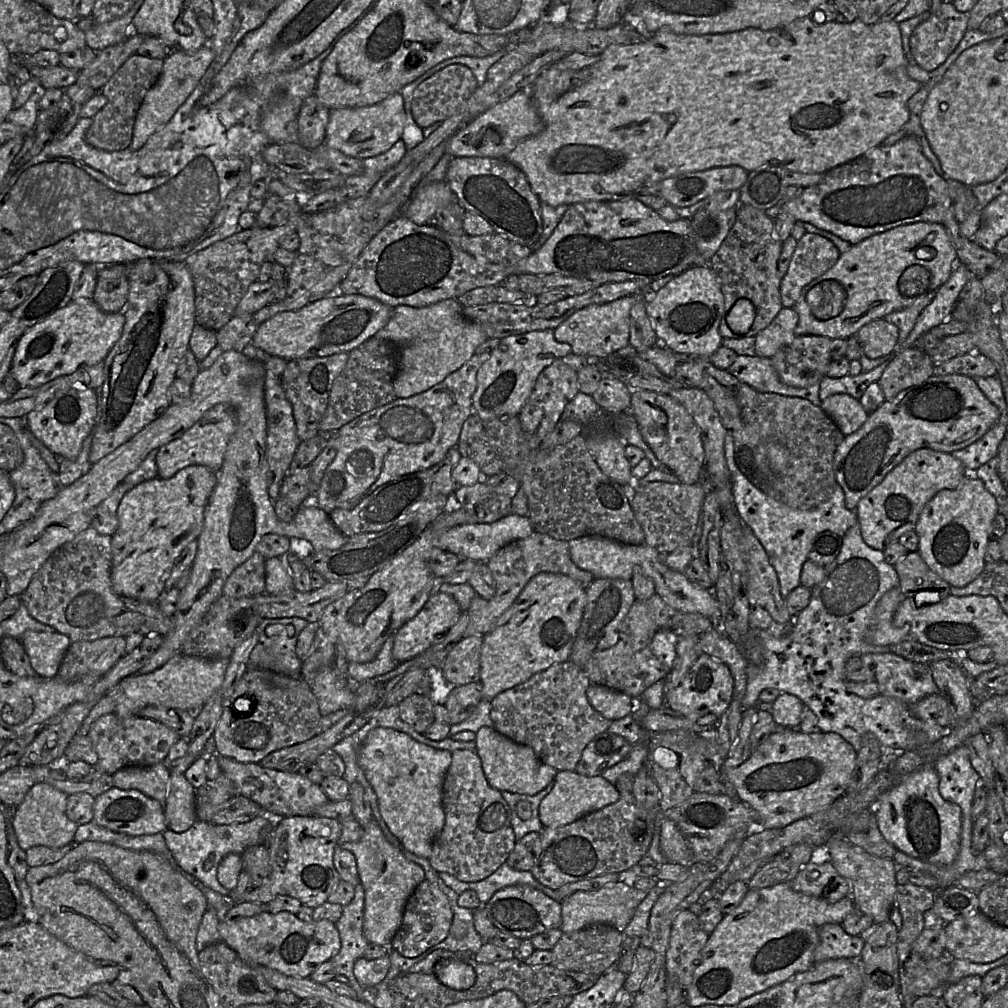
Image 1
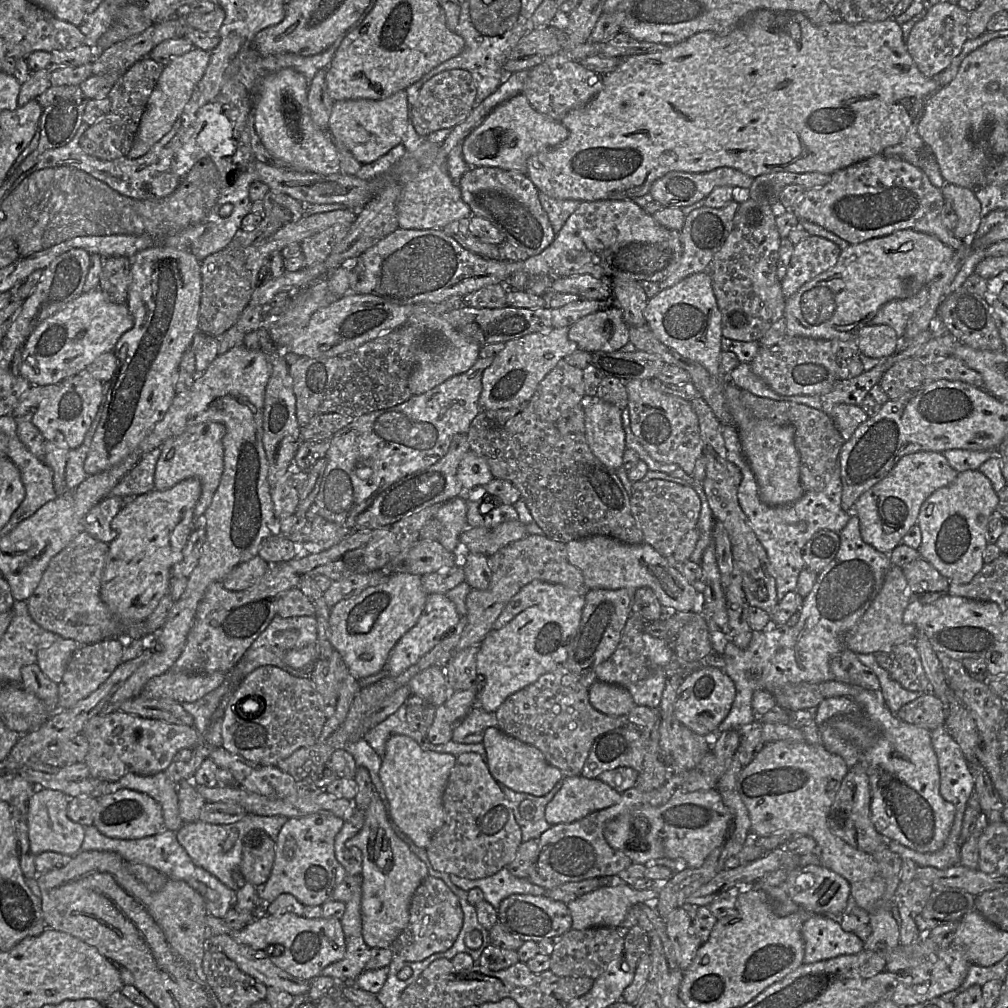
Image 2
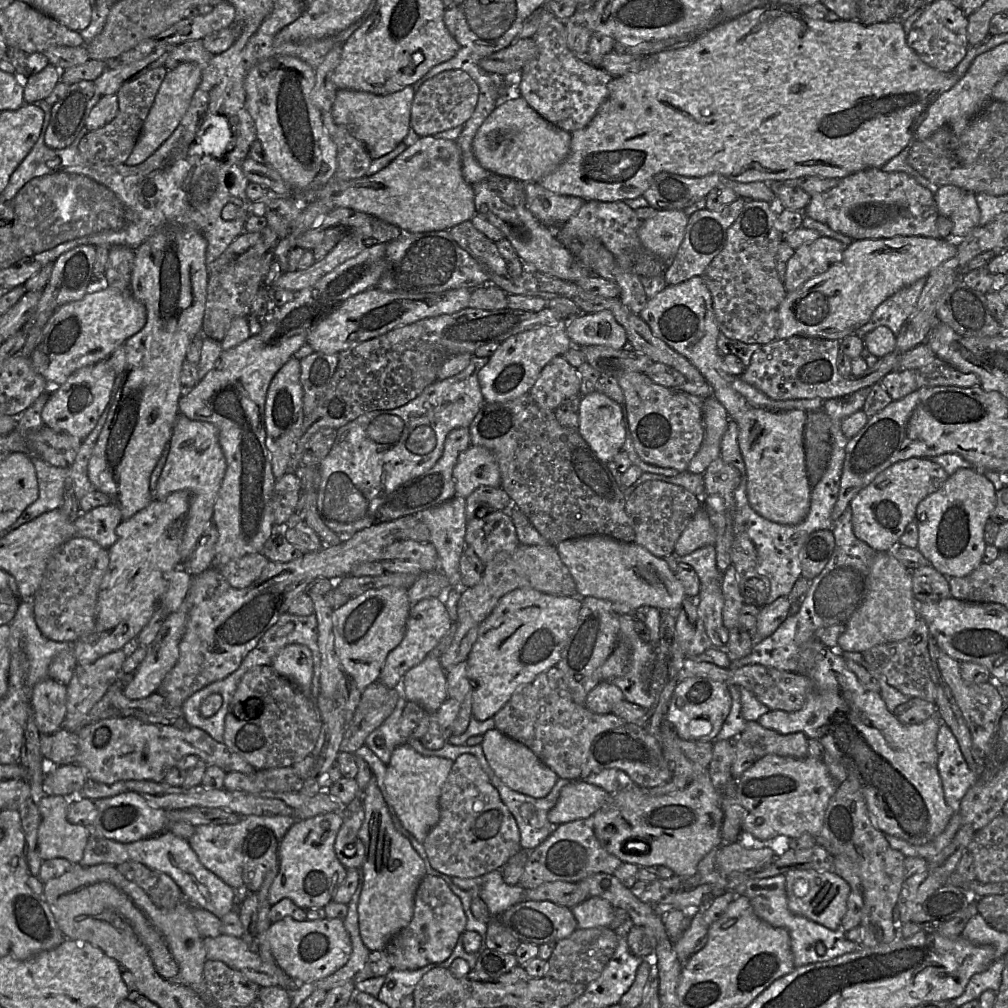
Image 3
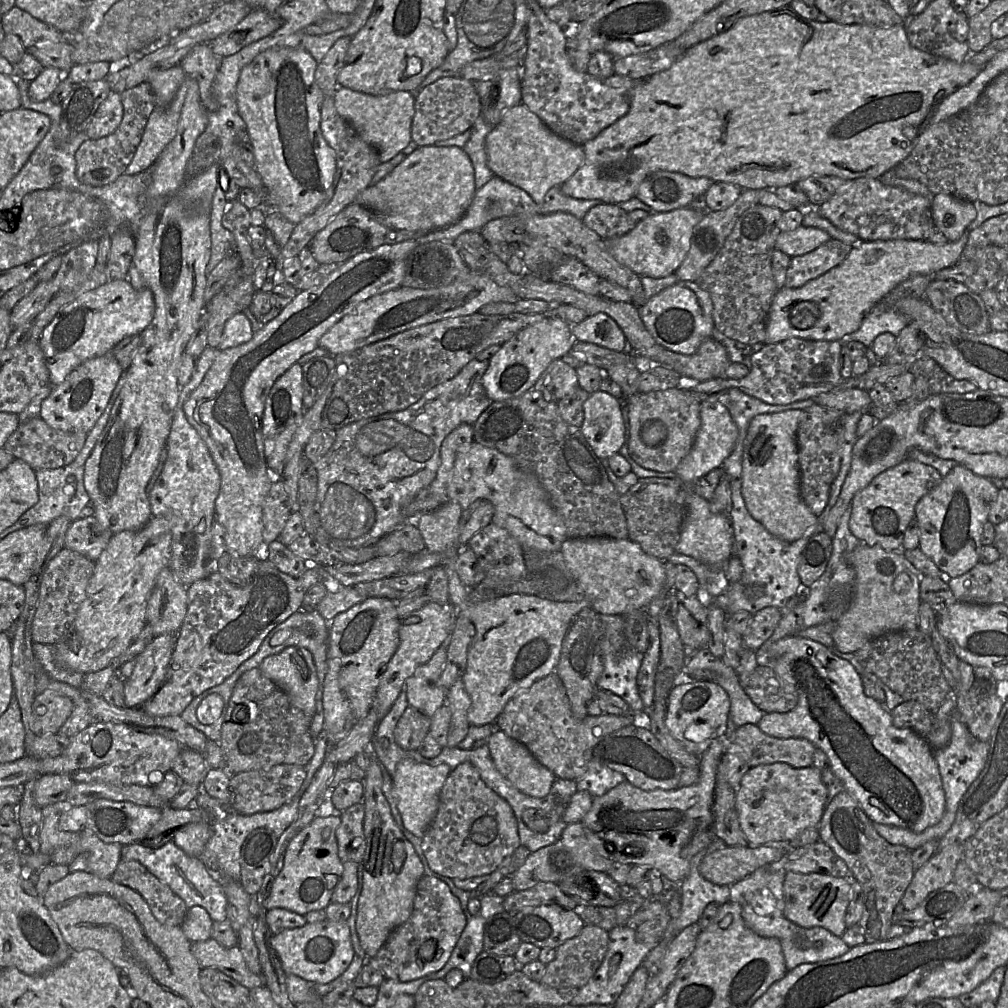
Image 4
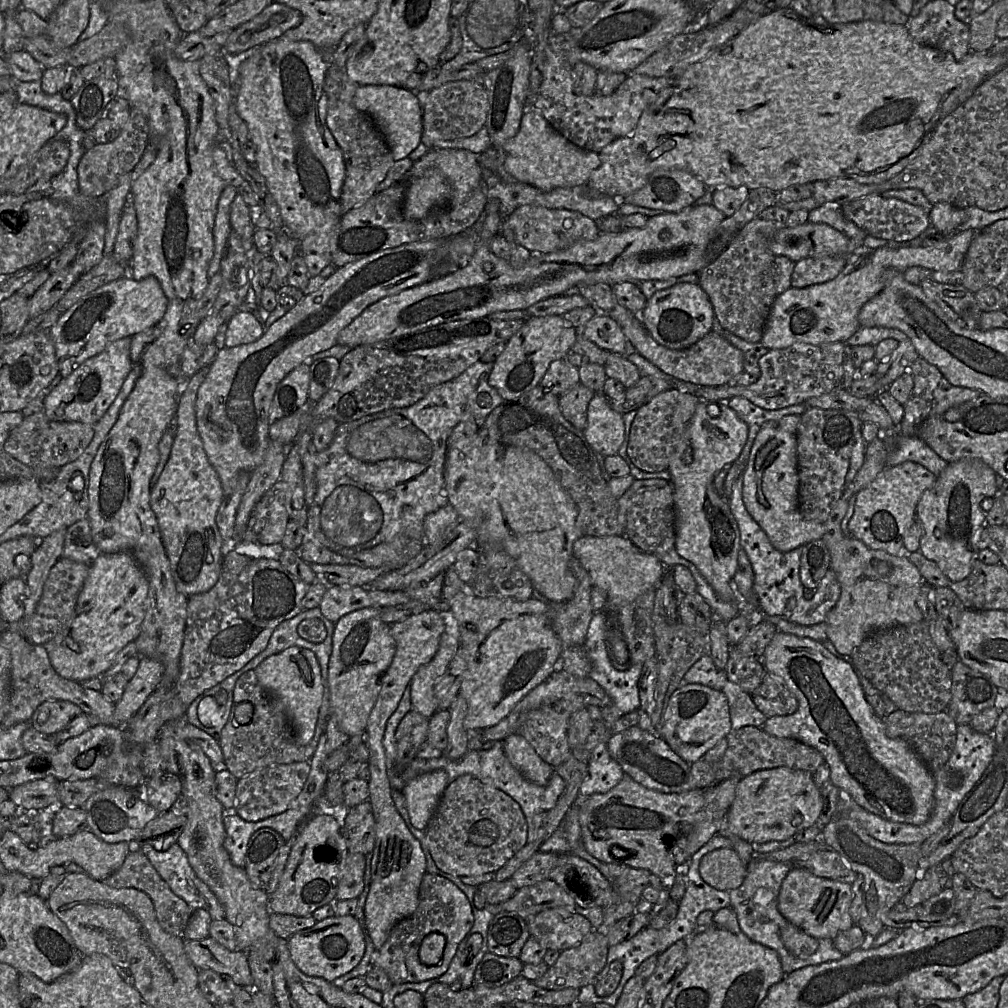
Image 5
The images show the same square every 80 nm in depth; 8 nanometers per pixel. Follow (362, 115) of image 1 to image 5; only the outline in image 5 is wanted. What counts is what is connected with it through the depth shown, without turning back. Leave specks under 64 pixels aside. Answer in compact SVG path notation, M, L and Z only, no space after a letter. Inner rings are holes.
M388 85L358 86L353 97L353 104L359 111L373 119L395 161L408 157L421 143L421 108L415 92Z

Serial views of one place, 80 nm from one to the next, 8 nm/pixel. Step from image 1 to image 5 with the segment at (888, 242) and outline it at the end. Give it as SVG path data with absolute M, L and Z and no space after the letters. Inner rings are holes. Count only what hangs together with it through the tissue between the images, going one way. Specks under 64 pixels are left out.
M974 230L956 232L934 246L883 246L875 250L860 249L848 256L839 274L824 283L805 288L790 287L778 294L771 306L760 343L763 347L782 349L802 342L817 345L827 342L846 342L859 328L858 314L862 306L880 293L886 284L886 270L904 272L912 266L932 271L956 271L961 269Z

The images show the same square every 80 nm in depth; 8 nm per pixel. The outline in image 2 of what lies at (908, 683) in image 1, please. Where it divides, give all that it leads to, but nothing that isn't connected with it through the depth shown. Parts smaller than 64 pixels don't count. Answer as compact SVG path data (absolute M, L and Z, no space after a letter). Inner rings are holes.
M857 653L857 657L864 665L871 668L878 677L880 682L879 694L892 713L896 714L902 706L925 694L907 690L893 680L889 673L878 664L874 653Z

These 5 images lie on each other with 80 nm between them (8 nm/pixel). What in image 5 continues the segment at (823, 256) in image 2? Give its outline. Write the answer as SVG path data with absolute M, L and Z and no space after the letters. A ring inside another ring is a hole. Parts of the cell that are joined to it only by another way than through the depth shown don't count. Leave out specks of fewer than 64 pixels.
M827 256L805 258L795 262L790 287L805 288L835 278L844 268L846 258L845 256Z

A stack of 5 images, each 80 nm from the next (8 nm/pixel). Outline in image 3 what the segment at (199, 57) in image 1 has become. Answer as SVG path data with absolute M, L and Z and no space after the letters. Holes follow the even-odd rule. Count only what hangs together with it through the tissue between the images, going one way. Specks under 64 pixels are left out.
M188 62L181 63L167 71L149 114L145 119L137 143L126 161L128 166L136 166L144 162L175 131L190 105L195 90L202 80L202 72L196 64Z

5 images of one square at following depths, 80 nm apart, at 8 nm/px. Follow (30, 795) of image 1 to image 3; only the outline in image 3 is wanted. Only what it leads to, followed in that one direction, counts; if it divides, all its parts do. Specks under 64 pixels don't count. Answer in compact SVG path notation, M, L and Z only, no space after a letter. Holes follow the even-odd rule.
M44 794L40 798L41 823L37 842L42 860L64 858L77 864L83 857L92 828L67 821L69 801L59 795Z

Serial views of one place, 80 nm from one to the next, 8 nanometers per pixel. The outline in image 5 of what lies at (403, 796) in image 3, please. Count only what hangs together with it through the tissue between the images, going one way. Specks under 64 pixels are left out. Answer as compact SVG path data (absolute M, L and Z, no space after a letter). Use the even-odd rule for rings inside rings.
M432 771L410 780L402 790L411 825L424 831L448 785L444 771Z

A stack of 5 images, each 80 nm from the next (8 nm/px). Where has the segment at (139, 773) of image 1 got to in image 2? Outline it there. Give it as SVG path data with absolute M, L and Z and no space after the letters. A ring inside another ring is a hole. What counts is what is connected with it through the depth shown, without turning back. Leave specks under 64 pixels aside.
M165 771L150 775L128 773L115 782L115 785L118 788L145 793L156 800L162 808L166 829L177 832L183 827L176 793L177 783Z

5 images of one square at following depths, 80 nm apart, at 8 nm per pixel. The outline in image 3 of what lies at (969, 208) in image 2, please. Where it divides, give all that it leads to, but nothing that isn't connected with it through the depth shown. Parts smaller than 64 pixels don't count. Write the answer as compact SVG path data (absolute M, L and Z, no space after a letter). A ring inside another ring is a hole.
M945 185L939 187L935 200L939 215L952 222L952 240L960 240L980 226L980 209L974 193L954 185Z

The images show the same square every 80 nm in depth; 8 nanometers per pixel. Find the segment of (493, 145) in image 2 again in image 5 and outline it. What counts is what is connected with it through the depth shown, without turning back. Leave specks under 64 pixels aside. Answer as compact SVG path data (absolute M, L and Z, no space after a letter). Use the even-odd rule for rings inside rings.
M531 107L523 113L518 133L502 146L502 150L506 171L518 182L542 191L586 184L591 173L600 165L598 153L583 150L569 142Z

